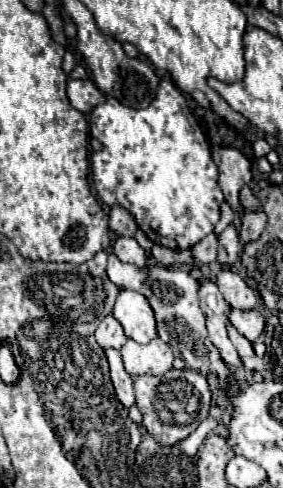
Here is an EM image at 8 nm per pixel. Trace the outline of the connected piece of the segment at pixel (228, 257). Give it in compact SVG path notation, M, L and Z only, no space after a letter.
M229 225L221 235L219 235L219 255L217 261L223 267L233 267L241 255L241 243L235 225Z

